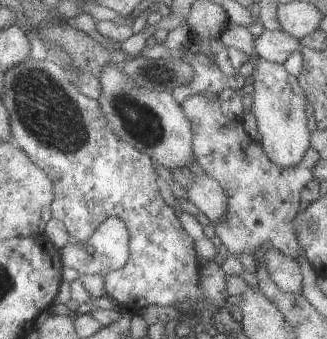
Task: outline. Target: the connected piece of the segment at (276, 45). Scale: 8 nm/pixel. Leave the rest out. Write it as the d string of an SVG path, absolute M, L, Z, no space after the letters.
M283 29L266 31L255 40L255 50L263 59L283 63L293 52L302 48L300 40L295 39Z

